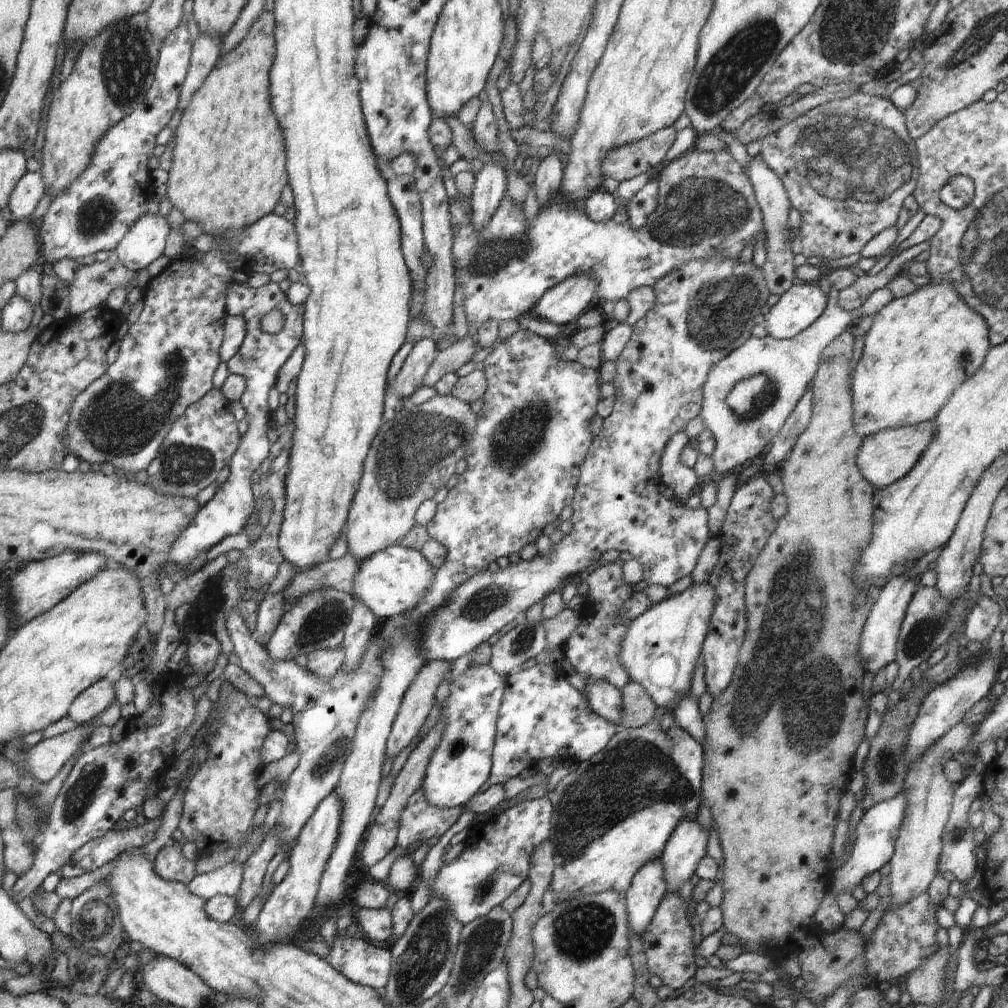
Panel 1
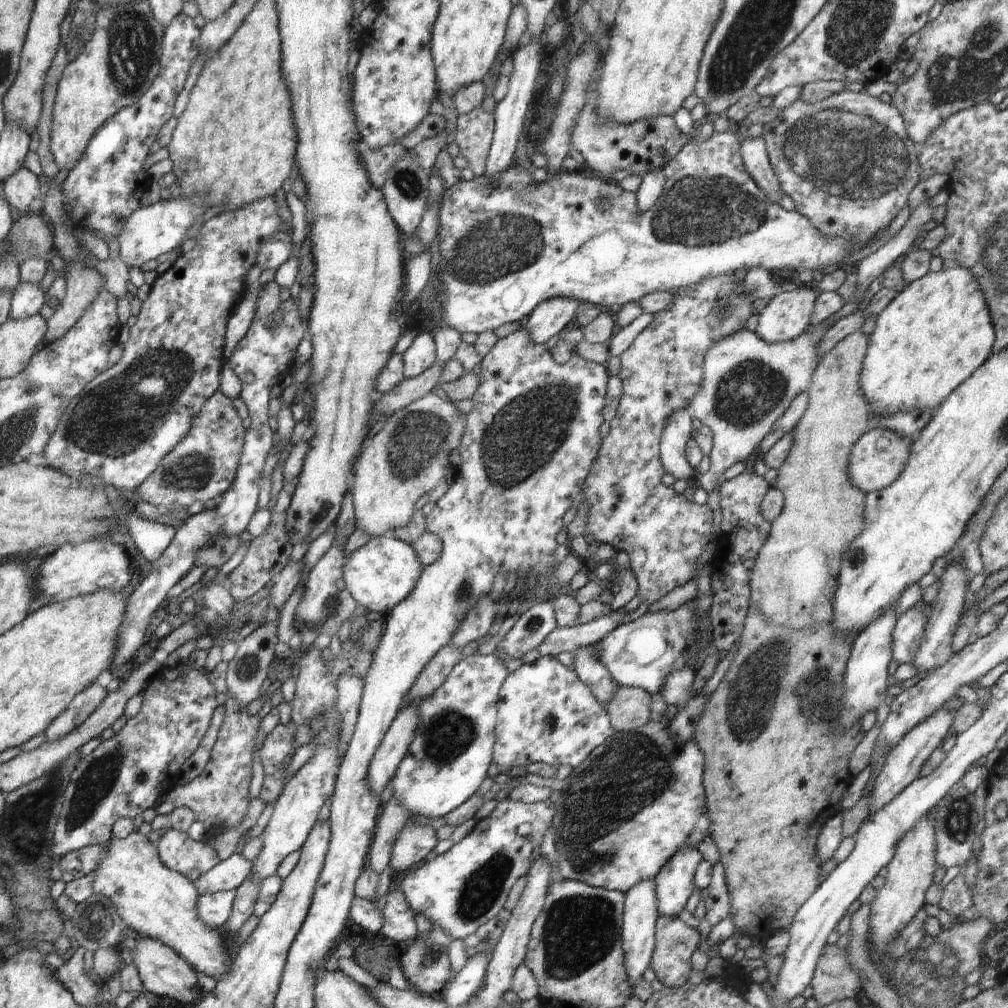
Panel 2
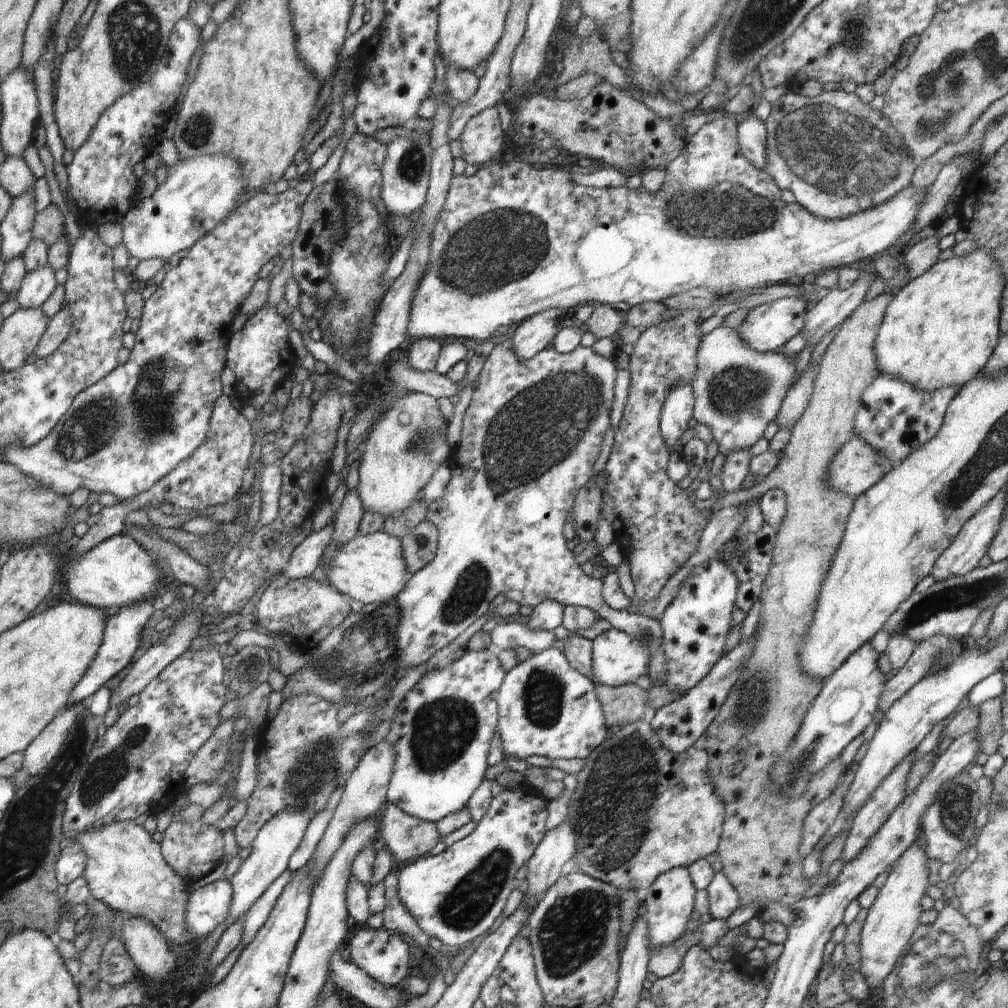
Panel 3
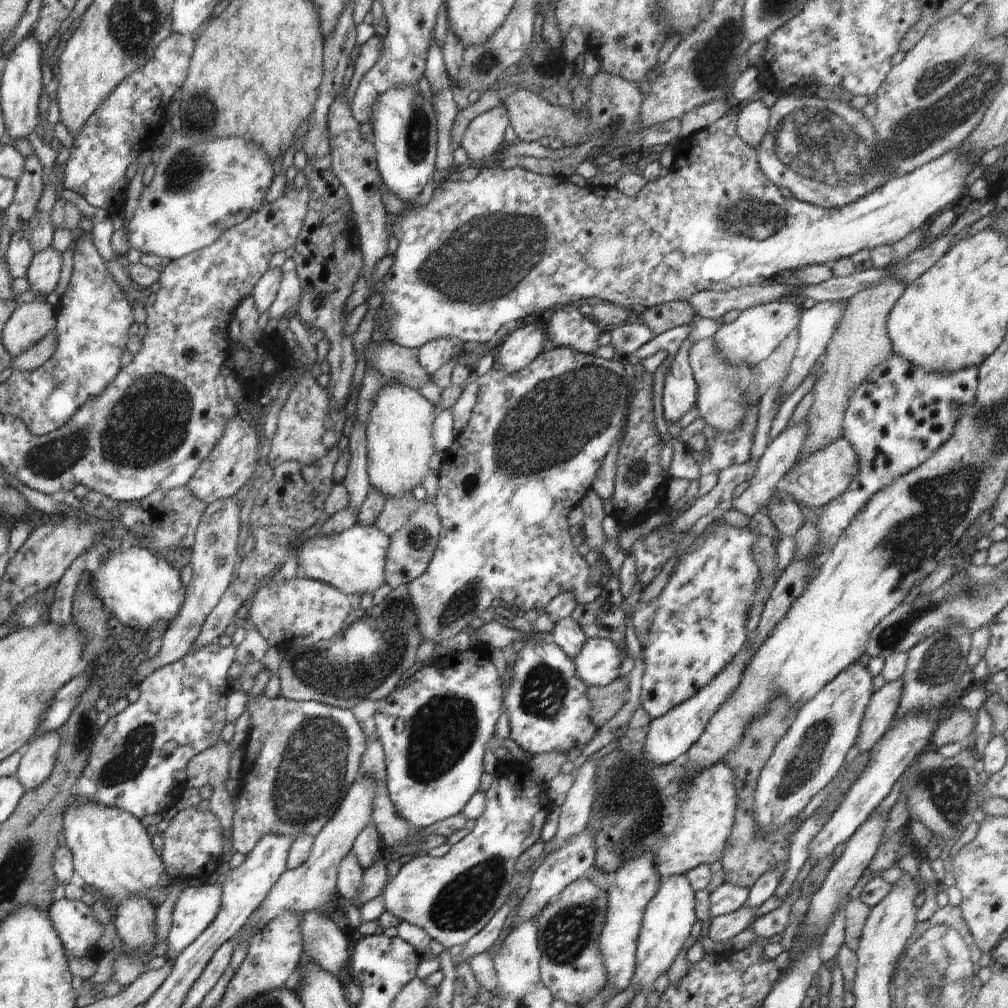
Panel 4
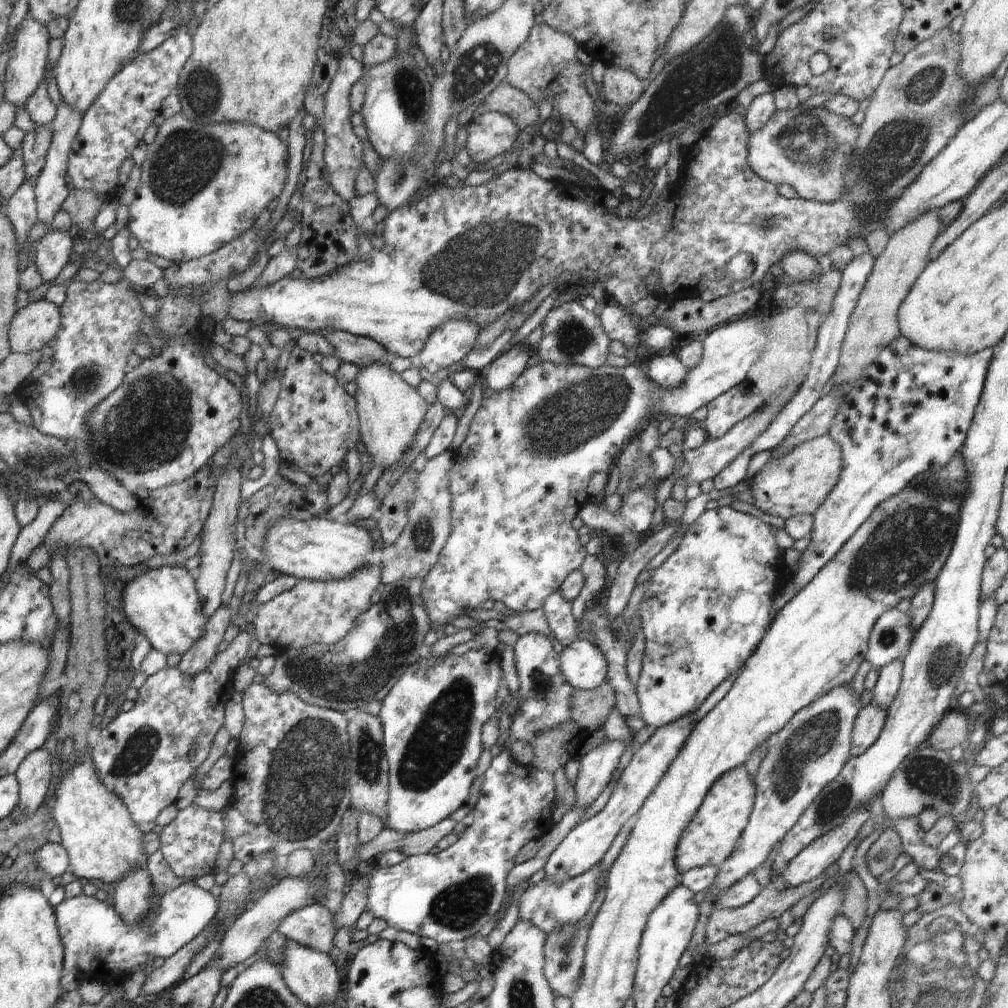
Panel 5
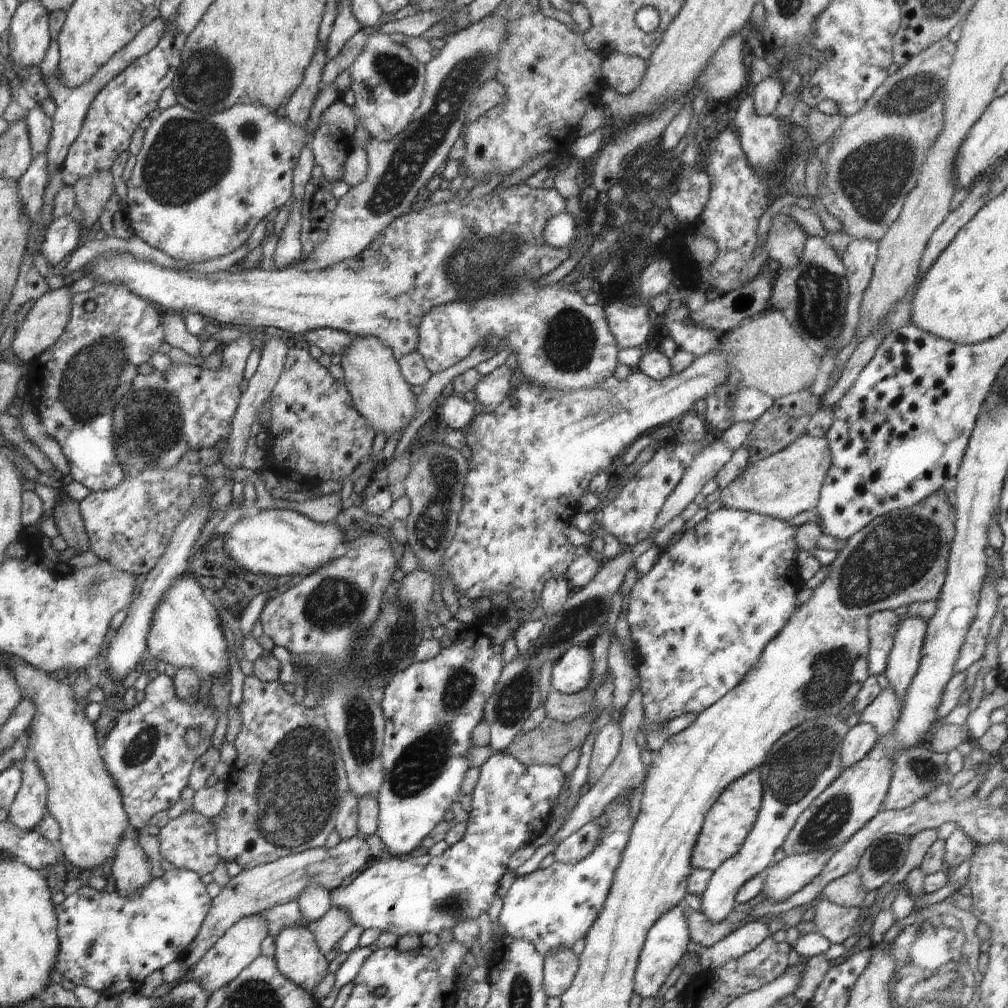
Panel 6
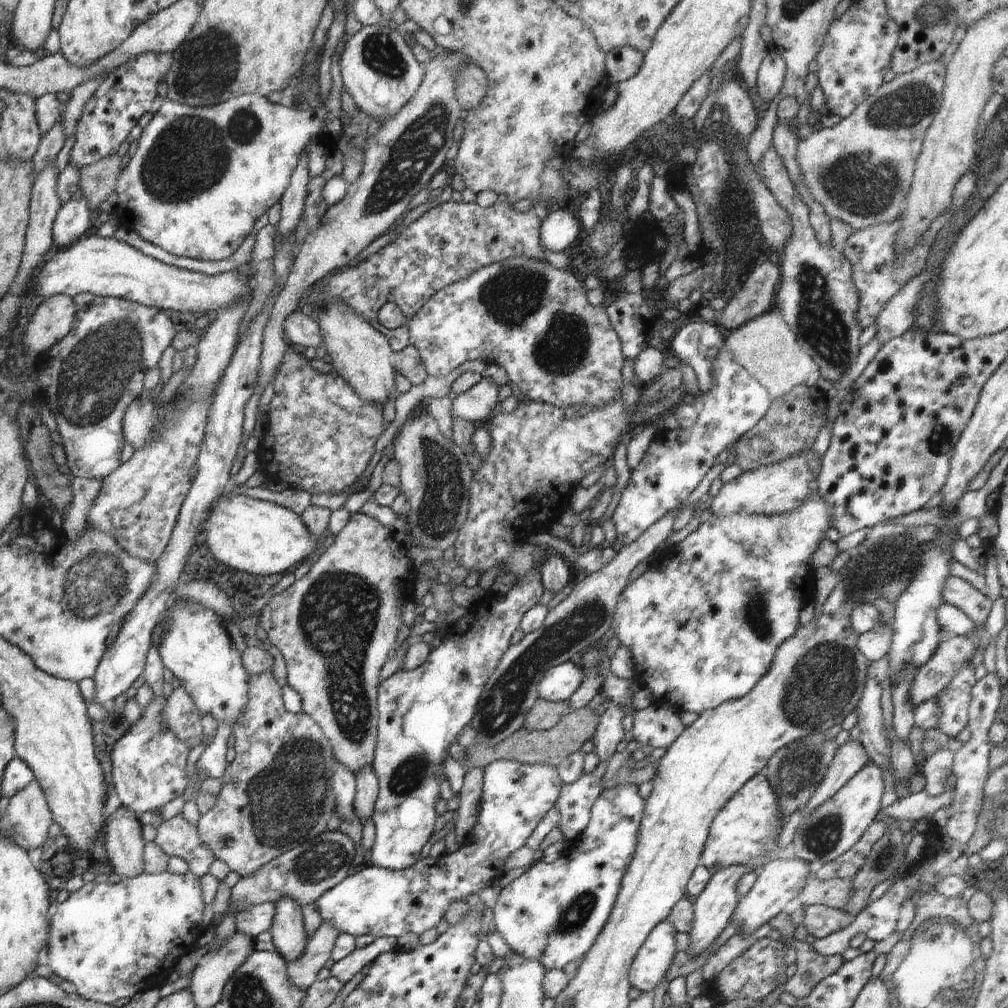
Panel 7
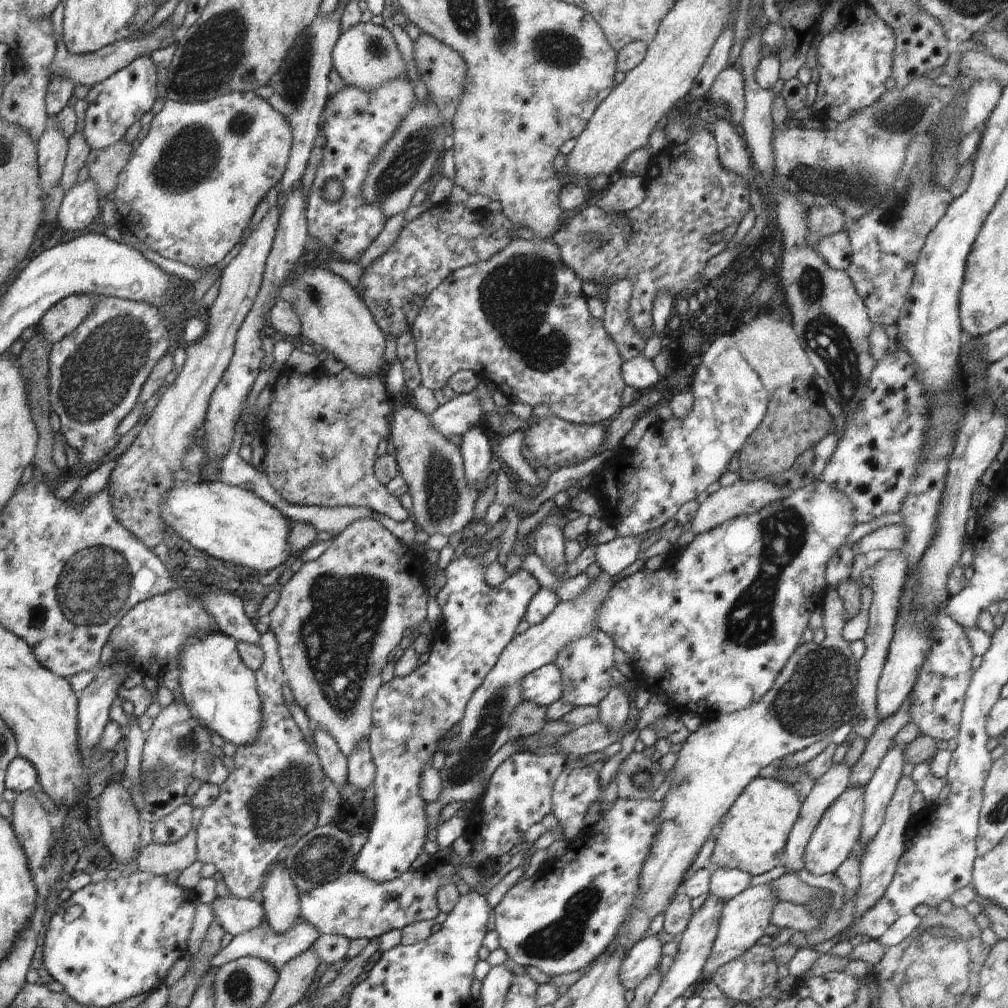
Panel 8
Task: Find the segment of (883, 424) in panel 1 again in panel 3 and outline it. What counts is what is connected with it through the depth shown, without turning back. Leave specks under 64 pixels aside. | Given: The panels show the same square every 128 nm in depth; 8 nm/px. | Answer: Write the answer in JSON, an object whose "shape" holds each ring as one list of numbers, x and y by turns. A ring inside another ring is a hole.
{"shape":[[977,249,976,251,963,256,954,255,954,257,949,260,944,260,943,262,939,261,925,274,908,281,902,289,893,292,893,300,889,303,888,309,885,311,884,319,882,320,877,333,875,343,877,369,881,374,885,373,890,377,895,377,903,382,911,383,922,391,936,391,943,387,962,386,970,382,970,380,976,378,976,376,984,369,986,362,989,362,993,351,996,349,1000,337,999,321,1001,318,1001,303,1004,288,1005,279,1003,278,999,261,994,259,991,255,988,255,984,250]]}

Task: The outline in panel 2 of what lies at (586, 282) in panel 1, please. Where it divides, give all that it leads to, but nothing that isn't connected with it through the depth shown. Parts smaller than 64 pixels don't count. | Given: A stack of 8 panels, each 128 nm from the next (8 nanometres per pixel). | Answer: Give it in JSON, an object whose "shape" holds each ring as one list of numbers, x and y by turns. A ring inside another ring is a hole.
{"shape":[[554,298,542,302,523,322,523,329,536,345,545,345,550,338,566,329,579,314,582,304,568,298]]}

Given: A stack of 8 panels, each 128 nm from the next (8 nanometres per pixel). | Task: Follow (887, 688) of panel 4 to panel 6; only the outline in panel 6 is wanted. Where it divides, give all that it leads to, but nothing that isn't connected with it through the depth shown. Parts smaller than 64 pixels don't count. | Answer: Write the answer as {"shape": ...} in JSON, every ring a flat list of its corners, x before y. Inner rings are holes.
{"shape":[[858,723,850,729,841,745,841,772,868,755,879,738,874,726,867,723]]}

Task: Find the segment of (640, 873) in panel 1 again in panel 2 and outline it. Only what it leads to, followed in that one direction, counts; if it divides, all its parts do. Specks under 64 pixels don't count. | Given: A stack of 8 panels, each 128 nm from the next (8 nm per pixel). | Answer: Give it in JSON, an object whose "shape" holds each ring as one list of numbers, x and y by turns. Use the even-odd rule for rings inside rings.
{"shape":[[644,880,632,886,625,895,625,910,623,911,623,928,621,931,624,969,627,984,633,994,635,986,643,980,643,975,649,968,655,950,655,925,657,922,657,901,655,882]]}

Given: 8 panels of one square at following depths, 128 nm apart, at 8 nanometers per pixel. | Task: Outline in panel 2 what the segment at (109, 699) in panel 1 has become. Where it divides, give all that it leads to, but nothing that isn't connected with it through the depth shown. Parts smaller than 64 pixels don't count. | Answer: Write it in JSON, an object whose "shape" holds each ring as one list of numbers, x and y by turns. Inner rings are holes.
{"shape":[[90,684,77,696,72,698,72,702,67,710,64,710,43,733,45,742,52,743,71,734,81,726,88,716,91,716,95,709,104,701,107,696,105,688,100,684]]}

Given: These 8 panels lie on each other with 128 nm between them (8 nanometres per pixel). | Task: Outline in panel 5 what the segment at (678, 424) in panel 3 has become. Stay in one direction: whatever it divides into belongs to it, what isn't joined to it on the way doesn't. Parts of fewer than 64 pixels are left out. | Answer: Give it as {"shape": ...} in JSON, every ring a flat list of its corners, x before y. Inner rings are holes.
{"shape":[[674,355,654,356,644,362,642,366,652,381,669,389,679,386,689,372,686,366,680,363,680,360]]}

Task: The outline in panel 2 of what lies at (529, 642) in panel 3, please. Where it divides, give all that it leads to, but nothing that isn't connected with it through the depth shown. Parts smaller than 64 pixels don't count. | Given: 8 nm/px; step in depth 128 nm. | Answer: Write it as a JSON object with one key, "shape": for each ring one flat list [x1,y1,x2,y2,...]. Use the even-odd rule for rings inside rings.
{"shape":[[613,610,602,619,576,627,557,627,536,649,541,657,558,657,561,652,576,651,579,647,598,645,612,630,623,625,620,620,627,611]]}

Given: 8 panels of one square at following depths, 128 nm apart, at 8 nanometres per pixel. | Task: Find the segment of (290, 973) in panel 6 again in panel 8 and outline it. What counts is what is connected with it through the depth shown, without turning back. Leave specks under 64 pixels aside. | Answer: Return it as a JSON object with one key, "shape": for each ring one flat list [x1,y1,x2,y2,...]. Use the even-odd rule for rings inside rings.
{"shape":[[282,862,268,870,262,896,266,921,276,934,284,934,300,920,299,892]]}

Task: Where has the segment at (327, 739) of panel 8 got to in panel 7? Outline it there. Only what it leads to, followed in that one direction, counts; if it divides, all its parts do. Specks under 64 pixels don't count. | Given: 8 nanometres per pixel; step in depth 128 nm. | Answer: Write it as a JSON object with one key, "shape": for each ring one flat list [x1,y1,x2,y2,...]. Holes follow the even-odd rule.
{"shape":[[336,760,331,780,335,795,335,810,339,818,342,820,352,818,355,813,353,803,356,793,353,772]]}

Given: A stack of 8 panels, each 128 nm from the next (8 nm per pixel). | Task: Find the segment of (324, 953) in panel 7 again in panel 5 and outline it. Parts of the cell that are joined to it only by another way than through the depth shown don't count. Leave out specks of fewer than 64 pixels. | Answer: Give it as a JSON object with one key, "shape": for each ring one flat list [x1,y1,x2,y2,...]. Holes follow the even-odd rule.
{"shape":[[363,876,356,877,352,880,352,890,348,892,342,900,342,906,336,914,332,914,331,920,334,928,352,928,360,919,360,916,365,912,367,902,367,879]]}

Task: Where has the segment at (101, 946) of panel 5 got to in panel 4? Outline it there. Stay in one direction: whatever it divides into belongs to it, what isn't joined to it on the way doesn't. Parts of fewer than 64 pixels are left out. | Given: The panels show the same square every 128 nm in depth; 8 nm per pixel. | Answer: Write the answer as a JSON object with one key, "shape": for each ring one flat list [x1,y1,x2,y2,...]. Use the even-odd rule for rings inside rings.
{"shape":[[221,885,186,887,176,898,172,928,168,932,167,958,175,960,217,918,221,906],[62,899,46,911,63,943,68,962,71,959,91,959,99,962,105,952,96,946,105,926,94,916,92,907,80,900]]}

